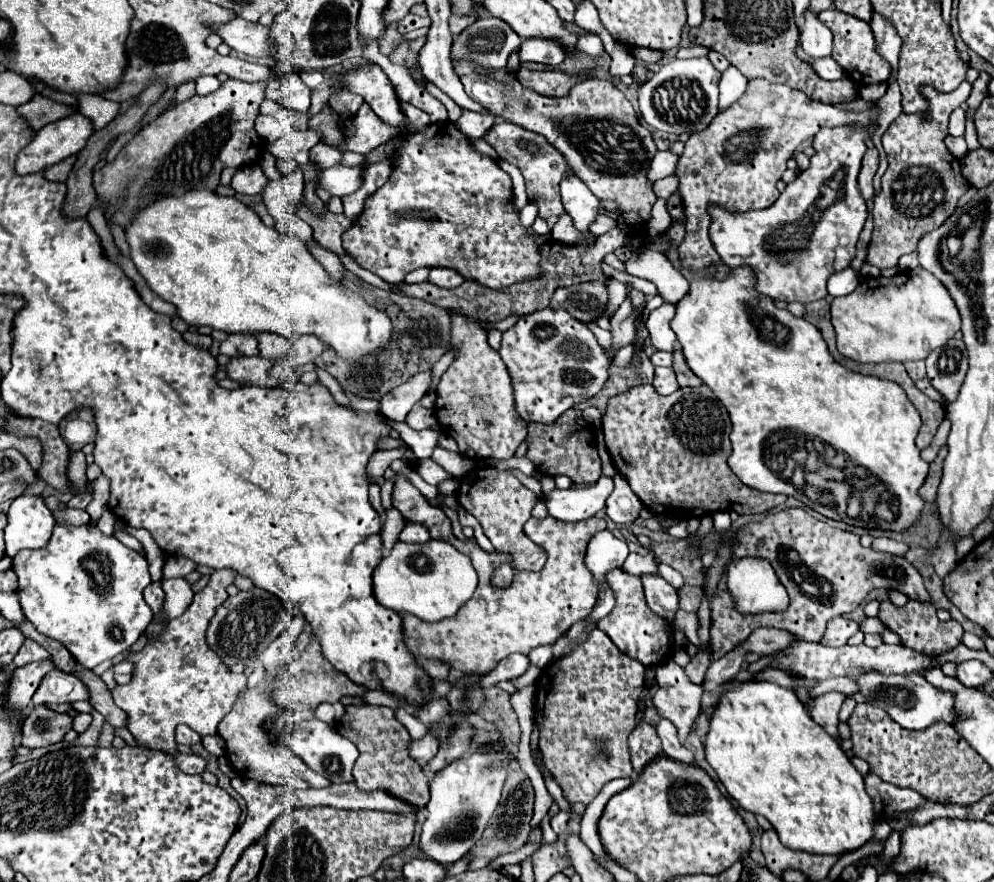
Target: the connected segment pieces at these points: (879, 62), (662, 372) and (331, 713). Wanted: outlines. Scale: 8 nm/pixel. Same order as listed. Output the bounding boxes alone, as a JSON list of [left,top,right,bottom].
[[818,9,890,87],[652,367,678,395],[316,703,346,725]]

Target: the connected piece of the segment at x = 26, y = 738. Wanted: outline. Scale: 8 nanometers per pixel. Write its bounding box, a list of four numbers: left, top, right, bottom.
[22,705,72,749]

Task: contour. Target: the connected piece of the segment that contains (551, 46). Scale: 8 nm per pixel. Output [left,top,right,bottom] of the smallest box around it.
[518,39,566,65]

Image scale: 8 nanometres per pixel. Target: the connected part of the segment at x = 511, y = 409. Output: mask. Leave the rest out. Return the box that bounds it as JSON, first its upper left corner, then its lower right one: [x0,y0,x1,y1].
[436,313,526,459]

